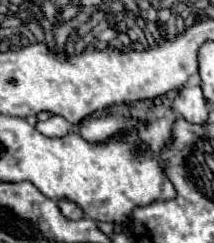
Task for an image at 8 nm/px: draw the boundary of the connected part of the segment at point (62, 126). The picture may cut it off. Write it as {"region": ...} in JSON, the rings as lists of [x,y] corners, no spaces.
{"region":[[[51,116],[47,122],[37,122],[35,126],[43,136],[53,136],[53,138],[59,138],[59,136],[65,136],[67,132],[73,130],[73,124],[69,124],[67,120],[63,120],[61,116]]]}

